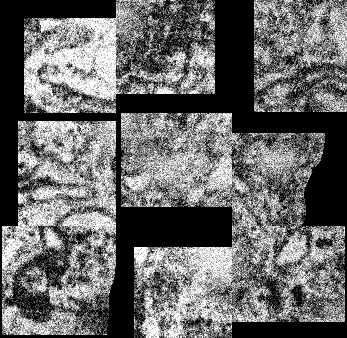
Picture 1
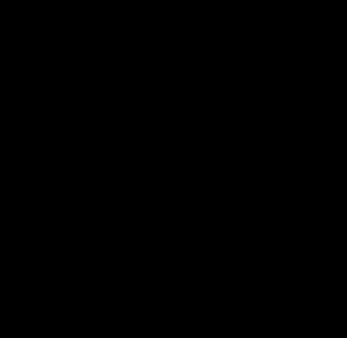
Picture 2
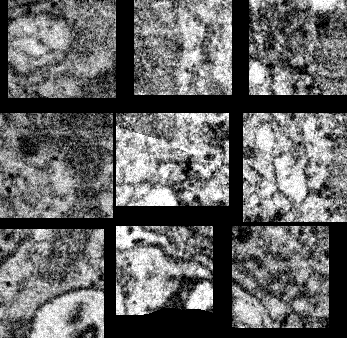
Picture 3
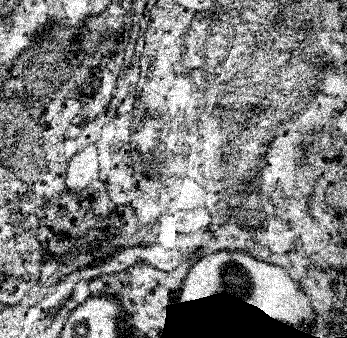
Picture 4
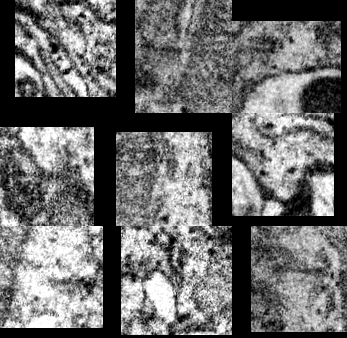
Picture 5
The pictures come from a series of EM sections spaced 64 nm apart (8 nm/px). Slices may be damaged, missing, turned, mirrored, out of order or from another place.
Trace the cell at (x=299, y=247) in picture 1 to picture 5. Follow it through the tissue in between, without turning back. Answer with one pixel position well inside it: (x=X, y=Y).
(x=159, y=293)

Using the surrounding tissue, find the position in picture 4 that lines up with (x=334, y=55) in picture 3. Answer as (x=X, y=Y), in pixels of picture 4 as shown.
(x=52, y=50)

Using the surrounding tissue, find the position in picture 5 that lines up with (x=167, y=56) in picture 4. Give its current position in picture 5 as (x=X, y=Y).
(x=187, y=184)

